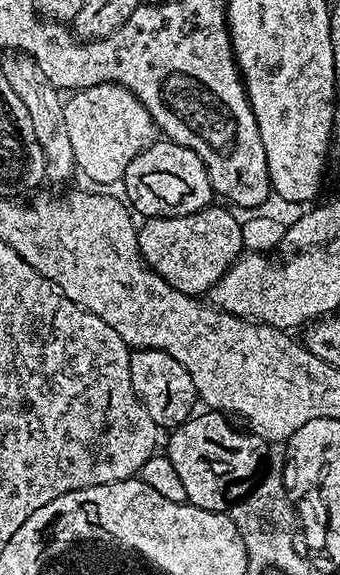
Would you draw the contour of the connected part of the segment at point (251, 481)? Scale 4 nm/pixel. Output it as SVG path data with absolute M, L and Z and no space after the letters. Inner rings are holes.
M204 410L201 416L199 414L189 416L186 423L171 429L169 435L172 437L168 440L166 454L170 462L174 462L174 470L178 470L178 478L182 478L182 486L186 486L188 503L202 510L228 512L232 505L243 500L256 487L265 471L264 459L268 456L269 441L252 430L239 432L228 420L231 419L223 412Z

